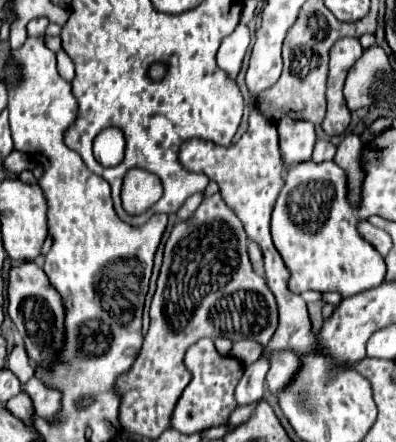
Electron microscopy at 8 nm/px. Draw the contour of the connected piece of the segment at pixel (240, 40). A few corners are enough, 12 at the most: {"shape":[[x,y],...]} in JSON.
{"shape":[[239,24],[217,52],[217,64],[235,78],[249,48],[249,28]]}

